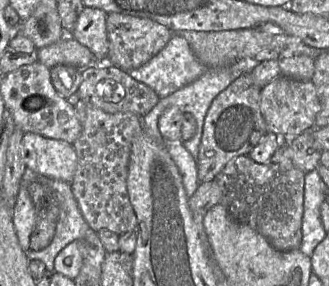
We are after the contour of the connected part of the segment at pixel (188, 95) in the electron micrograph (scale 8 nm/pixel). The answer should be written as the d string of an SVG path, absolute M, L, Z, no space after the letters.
M244 59L231 67L209 69L193 83L179 89L178 91L167 97L160 98L156 106L147 115L142 117L143 131L148 136L150 136L156 143L162 145L162 143L164 143L164 140L159 132L159 126L158 126L158 120L161 114L166 109L173 106L178 107L183 113L188 112L192 114L196 120L196 132L195 135L190 140L184 141L183 145L192 154L193 158L197 162L199 145L203 133L203 124L205 116L212 101L220 92L226 89L236 78L240 76L239 75L240 72L242 72L243 70L251 72L256 67L257 63L259 62L257 62L255 59Z

